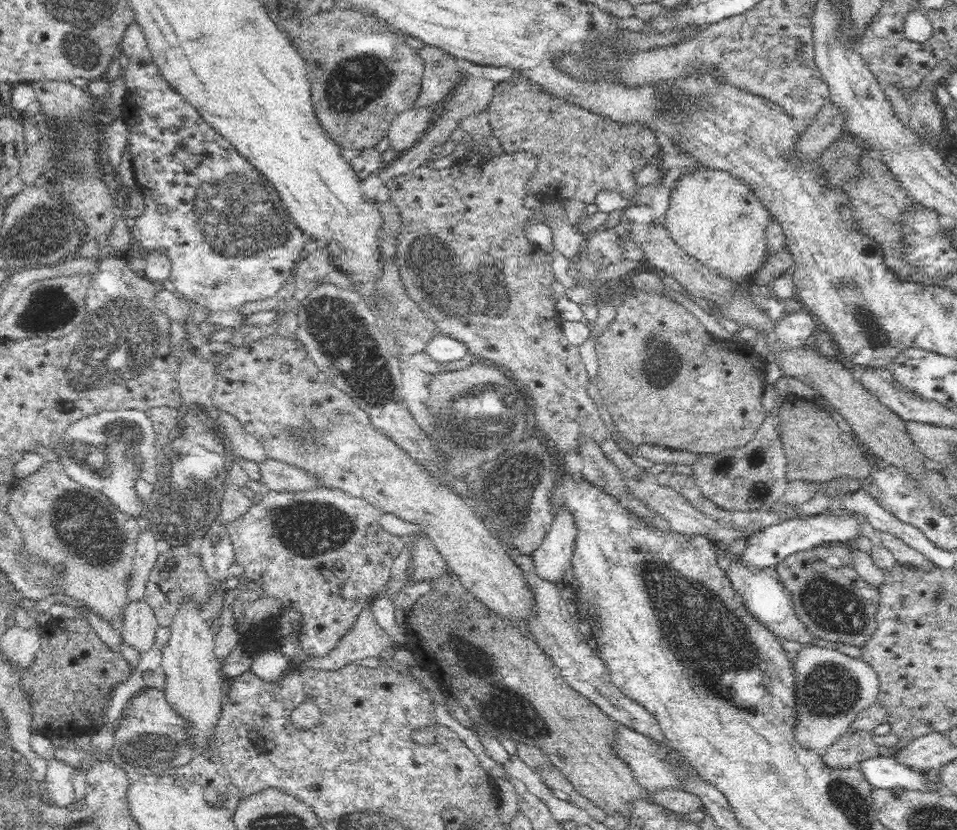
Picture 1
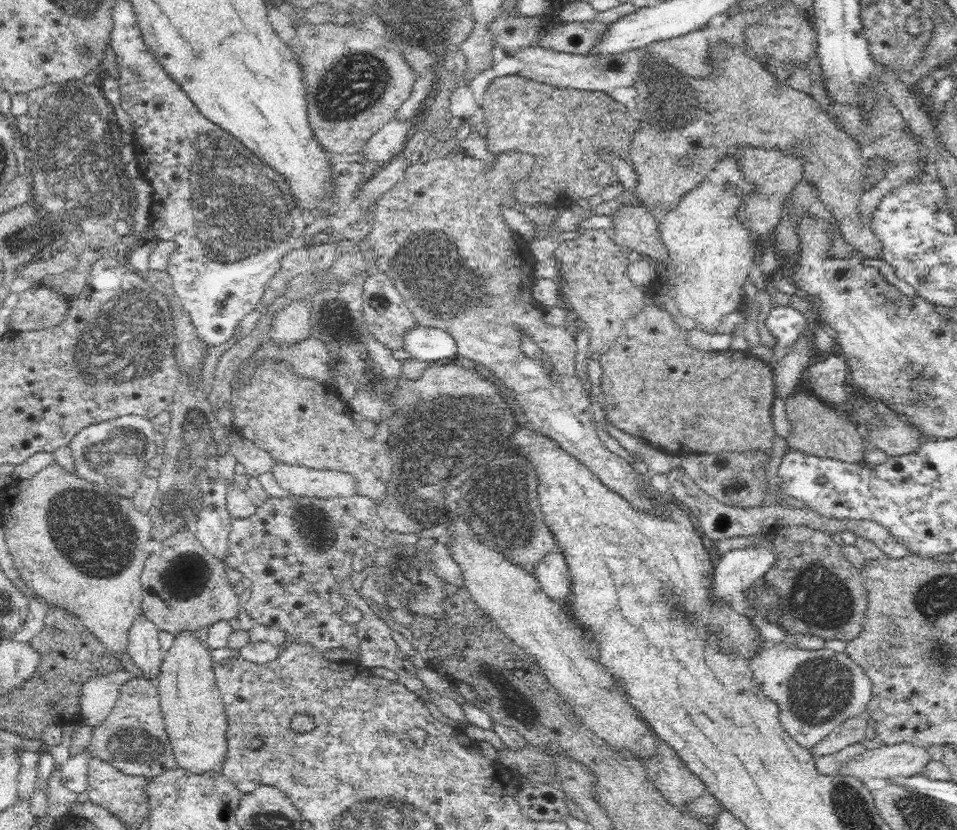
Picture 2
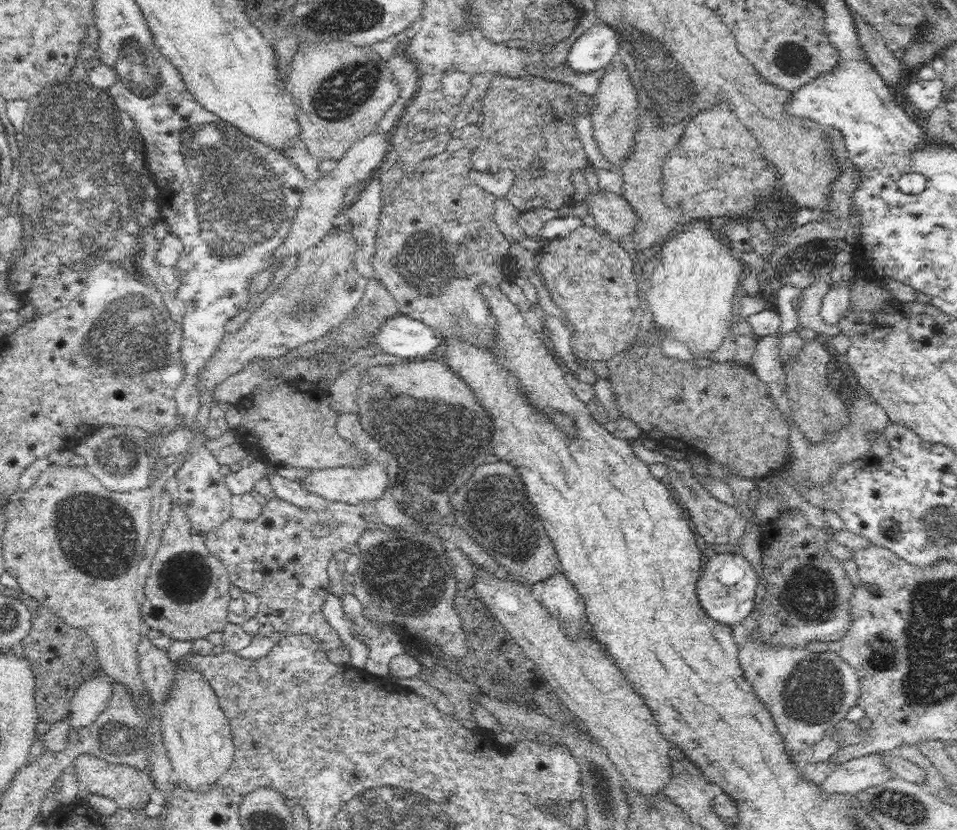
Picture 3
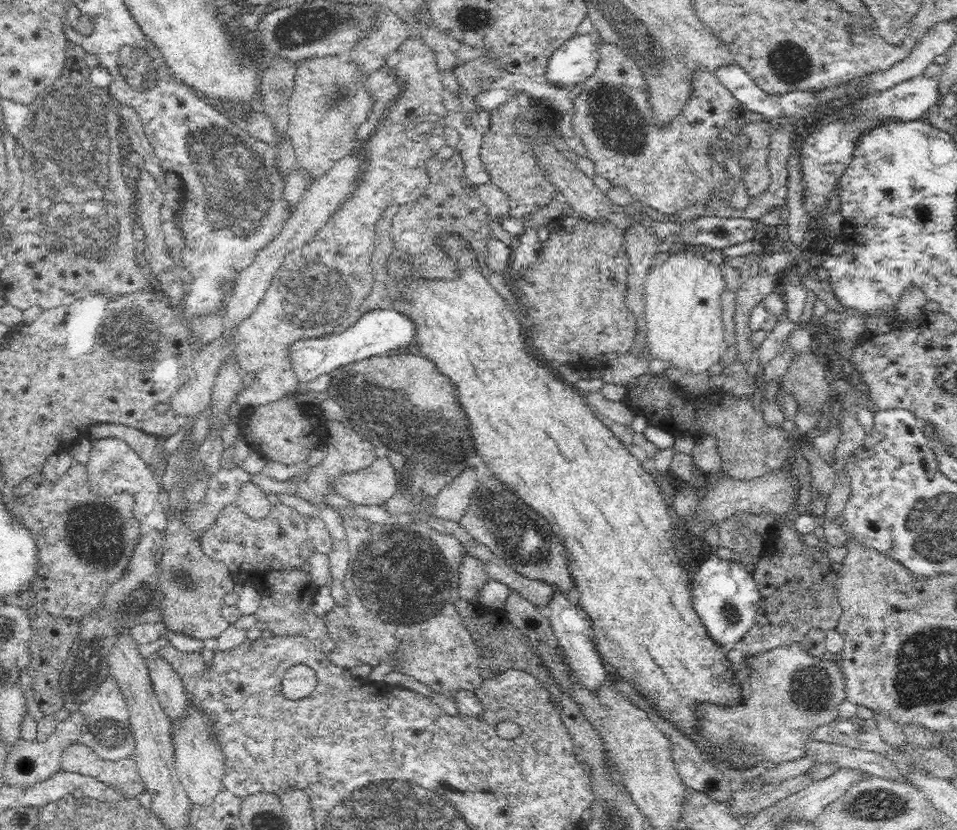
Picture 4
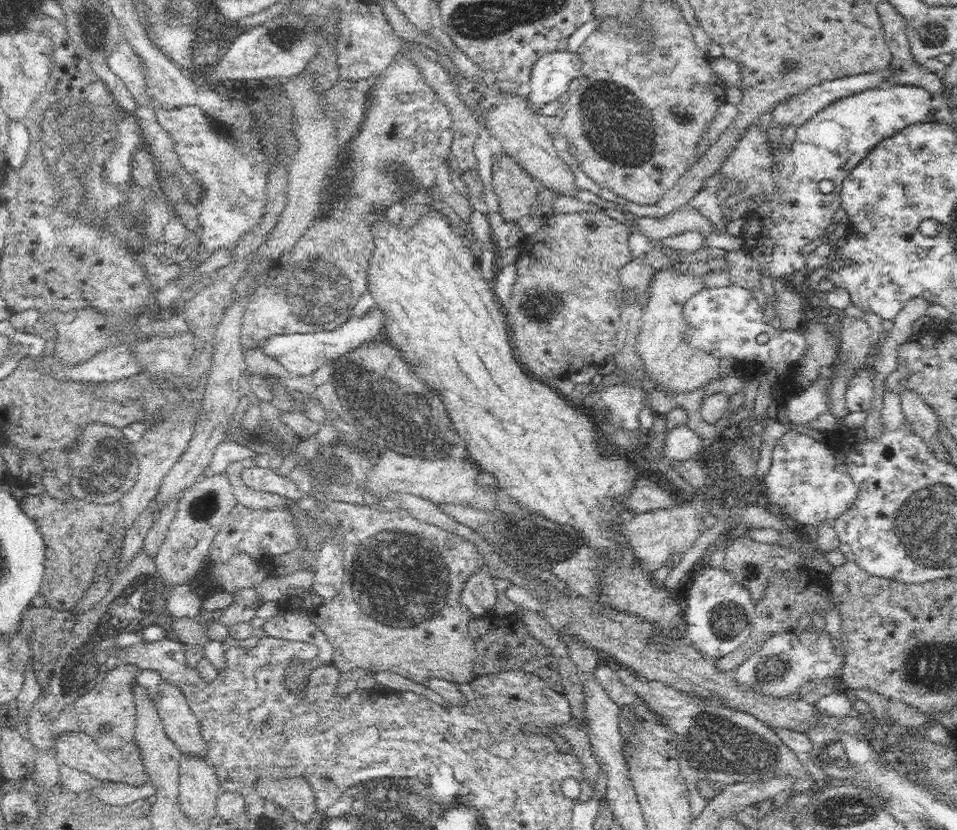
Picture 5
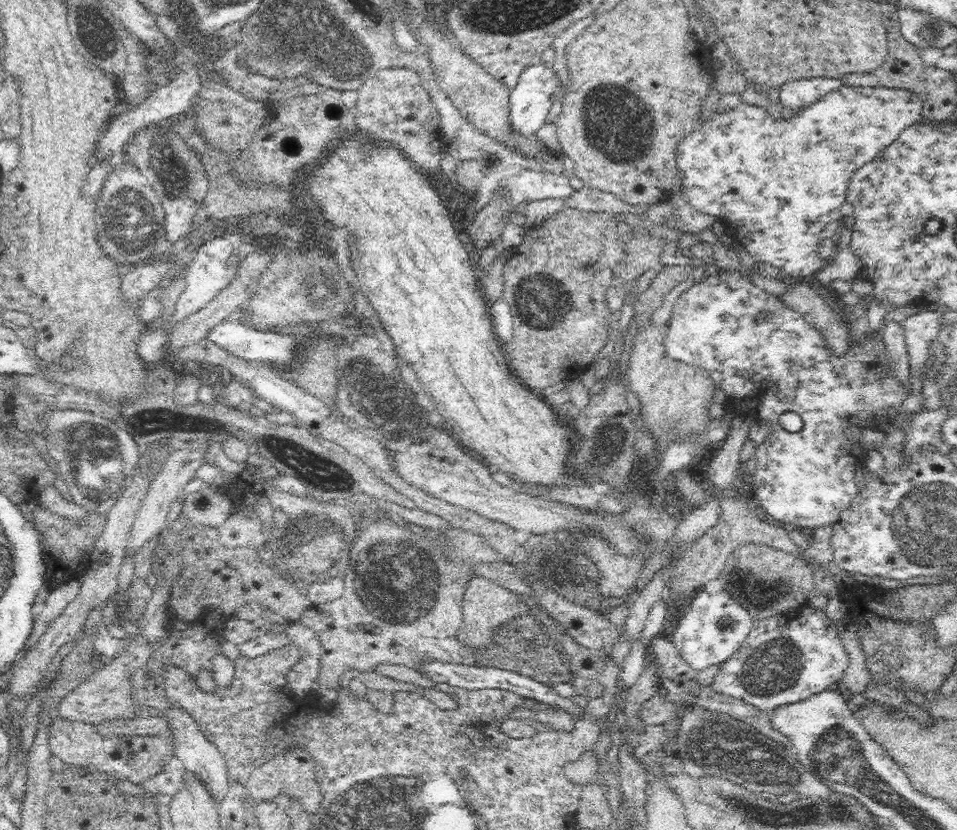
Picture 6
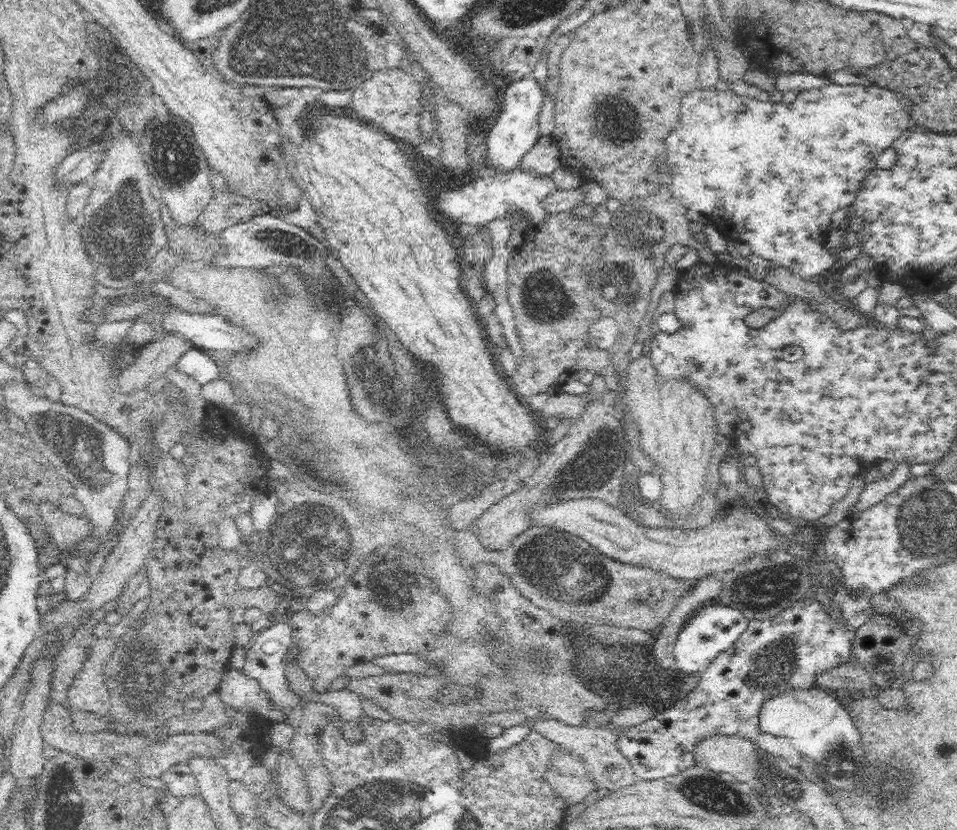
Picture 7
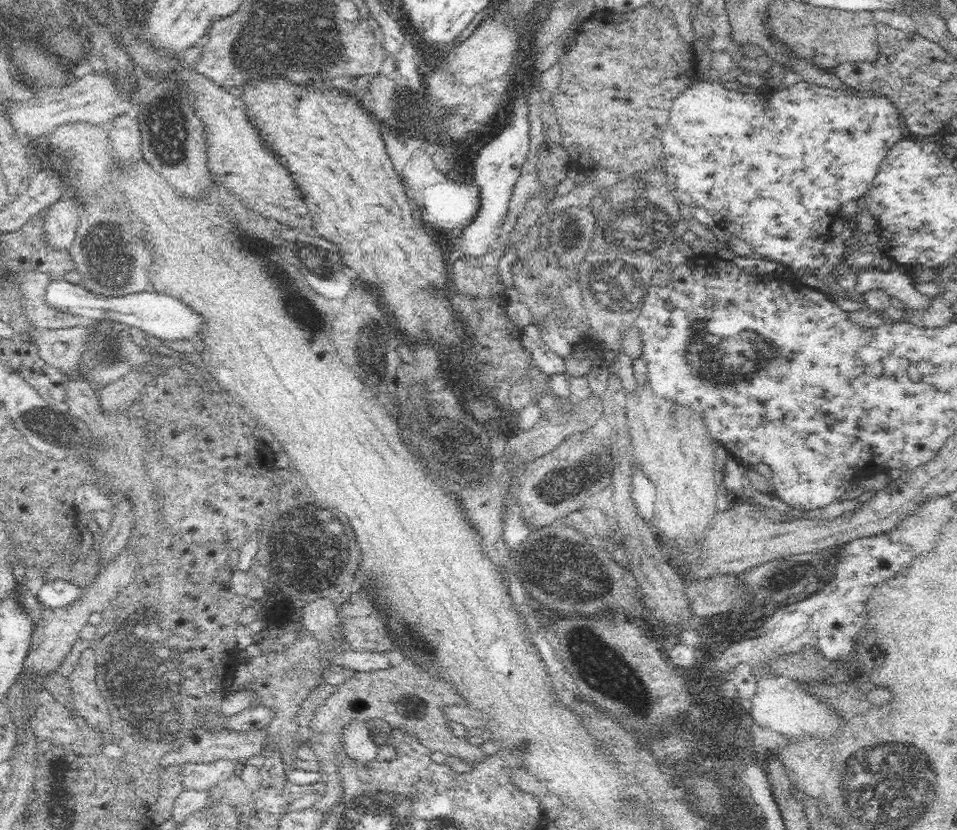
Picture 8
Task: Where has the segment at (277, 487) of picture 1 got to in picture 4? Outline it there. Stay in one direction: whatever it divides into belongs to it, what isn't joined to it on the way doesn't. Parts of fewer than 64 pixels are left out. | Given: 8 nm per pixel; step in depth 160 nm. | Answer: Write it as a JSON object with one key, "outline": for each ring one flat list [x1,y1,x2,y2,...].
{"outline":[[377,457,368,468,336,477,332,492,356,505,384,505,396,494,398,484,388,457]]}

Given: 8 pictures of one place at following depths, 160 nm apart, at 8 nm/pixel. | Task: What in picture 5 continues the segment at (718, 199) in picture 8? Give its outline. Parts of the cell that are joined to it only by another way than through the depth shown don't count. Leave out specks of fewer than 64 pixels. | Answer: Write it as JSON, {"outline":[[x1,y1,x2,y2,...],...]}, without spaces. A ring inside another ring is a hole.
{"outline":[[883,84,880,88,870,88,854,96,842,98,832,102,828,108,812,116,805,124,796,129,796,136,792,146,785,148,783,142,778,148,770,145,765,129,758,125,748,125,740,142,734,146,728,160,721,164,720,170,726,178,733,178,739,186,742,199,758,198,760,194,766,196,766,200,756,209,746,215,749,218,748,228,741,235,743,247,751,257,761,266,766,268,769,276,774,280,784,278,794,272,800,272,806,267,805,248,807,244,817,243,817,239,825,235,825,230,832,222,833,215,841,208,841,192,844,179,856,168,864,158,886,138,895,136,899,130,912,124,922,123,933,112,933,98,926,89,919,85],[822,180,832,180,833,192,824,194,818,184]]}

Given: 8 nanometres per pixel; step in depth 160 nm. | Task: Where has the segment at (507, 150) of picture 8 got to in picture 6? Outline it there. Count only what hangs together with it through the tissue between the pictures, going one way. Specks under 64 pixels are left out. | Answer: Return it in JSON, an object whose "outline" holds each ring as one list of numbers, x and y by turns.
{"outline":[[540,62,526,68,518,78,516,88,510,93,510,126,515,128,518,135,526,137,537,135,548,118,553,102,562,90,563,84,554,72,553,66,548,68]]}

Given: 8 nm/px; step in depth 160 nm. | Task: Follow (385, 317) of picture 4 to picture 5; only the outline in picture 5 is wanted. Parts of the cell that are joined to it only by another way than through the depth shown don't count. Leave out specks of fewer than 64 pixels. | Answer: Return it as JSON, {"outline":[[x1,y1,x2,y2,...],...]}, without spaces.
{"outline":[[376,307,361,317,350,317,350,320,347,319,342,326,334,328,330,332,322,330,322,332,275,334,262,343,261,350,286,368,290,375,304,376,313,374,323,365,334,365,342,355,347,355,364,344,376,342,379,340,377,338,383,326,382,312]]}

